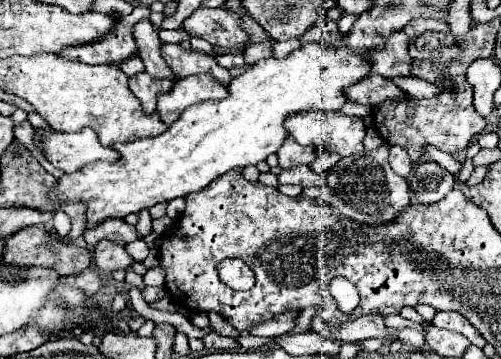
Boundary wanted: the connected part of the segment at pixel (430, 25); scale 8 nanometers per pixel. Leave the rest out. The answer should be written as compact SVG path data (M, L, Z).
M417 18L411 20L403 30L408 39L412 41L418 37L418 35L424 33L424 31L448 32L449 25L435 19Z

